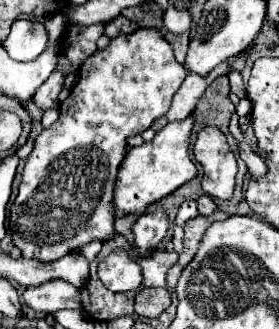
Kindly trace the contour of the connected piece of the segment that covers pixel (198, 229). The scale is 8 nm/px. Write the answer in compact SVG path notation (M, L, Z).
M216 210L212 216L204 218L204 216L196 216L192 220L188 220L184 224L184 250L180 252L180 258L178 262L170 268L168 272L168 288L176 288L176 282L178 282L178 276L182 274L182 270L186 268L186 264L196 256L196 250L198 250L198 244L206 232L206 228L216 222L216 220L226 220L228 214L222 212L222 210Z

